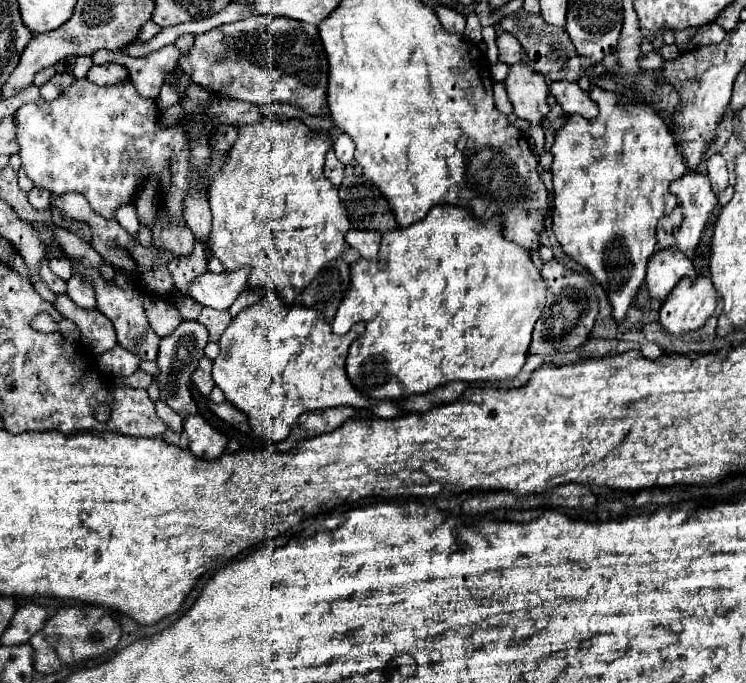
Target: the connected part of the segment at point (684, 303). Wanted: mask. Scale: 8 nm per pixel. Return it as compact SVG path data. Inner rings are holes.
M709 277L681 279L661 307L661 325L669 333L699 329L715 311L719 293Z

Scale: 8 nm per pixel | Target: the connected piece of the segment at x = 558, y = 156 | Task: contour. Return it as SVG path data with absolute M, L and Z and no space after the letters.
M591 87L589 97L597 103L599 115L595 119L569 117L567 123L555 133L555 143L551 147L555 197L553 233L563 251L579 265L587 267L603 285L613 305L613 317L617 323L621 323L633 297L645 281L649 257L657 251L657 221L677 207L677 199L669 193L669 185L683 177L687 165L677 149L675 135L651 105L621 99L621 95L603 91L599 87Z

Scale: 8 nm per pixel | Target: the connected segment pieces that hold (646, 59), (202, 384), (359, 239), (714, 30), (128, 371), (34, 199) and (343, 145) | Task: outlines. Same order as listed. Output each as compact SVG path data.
M651 51L651 53L647 53L647 55L639 55L639 67L641 69L645 69L645 71L657 71L657 69L661 69L663 67L663 63L665 63L665 59L661 57L661 53L657 53L657 51Z
M203 357L203 359L199 361L199 365L197 365L195 373L191 375L193 385L199 389L199 393L201 393L203 397L209 397L211 389L215 387L213 377L211 377L211 363L213 363L213 361L211 361L209 357Z
M351 229L347 233L347 243L357 249L361 253L361 257L365 259L373 259L379 253L379 243L381 243L381 235L377 231L359 231L359 229Z
M709 23L709 25L699 27L699 31L693 37L693 41L697 45L715 45L715 43L723 41L723 37L725 37L725 31L717 23Z
M115 345L113 349L105 351L99 357L99 367L103 373L111 377L129 377L139 369L139 355L133 355L131 351L123 349L121 345Z
M33 187L29 191L29 203L37 209L37 211L43 211L49 207L49 201L51 201L51 191L45 191L41 187Z
M341 133L337 139L335 139L335 145L333 145L333 151L337 155L337 159L343 163L343 165L349 165L353 161L353 153L355 153L355 143L349 135Z

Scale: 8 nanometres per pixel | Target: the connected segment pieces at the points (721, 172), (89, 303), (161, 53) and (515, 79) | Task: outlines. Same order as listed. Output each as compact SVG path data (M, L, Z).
M713 155L713 157L707 159L705 173L707 173L709 181L711 181L713 193L719 193L729 185L727 183L727 165L725 165L725 159L721 155Z
M73 273L71 279L67 281L67 295L75 305L83 309L95 309L96 307L95 289L85 277L81 277L81 273Z
M165 45L159 51L149 53L147 57L125 57L117 51L97 51L93 55L93 63L109 63L115 59L121 59L121 65L129 71L129 81L133 81L137 93L145 99L155 99L159 95L159 89L163 87L163 79L169 73L169 67L175 67L179 59L179 49L175 45Z
M517 65L509 67L507 79L503 83L509 101L513 103L515 115L529 121L531 125L541 125L549 113L549 87L545 83L545 77L531 65Z

